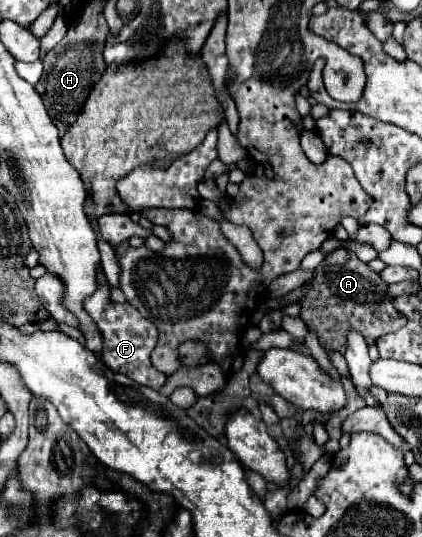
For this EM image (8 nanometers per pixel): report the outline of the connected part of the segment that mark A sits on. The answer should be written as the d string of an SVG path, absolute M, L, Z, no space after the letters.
M337 248L315 268L311 288L301 300L301 318L327 352L345 354L345 334L349 330L359 330L371 346L381 336L405 326L405 316L393 308L393 296L387 294L387 288L389 284L381 280L379 272L371 270L353 252Z

